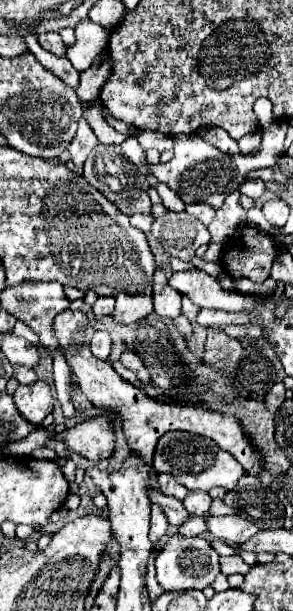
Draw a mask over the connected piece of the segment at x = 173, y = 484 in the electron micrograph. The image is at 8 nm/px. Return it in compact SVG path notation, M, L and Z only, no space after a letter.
M166 474L158 476L158 484L160 484L160 492L166 494L166 496L174 496L174 498L178 498L178 500L184 500L186 494L188 494L188 490L186 490L182 484L178 484L176 480L172 480L172 478L166 476Z

